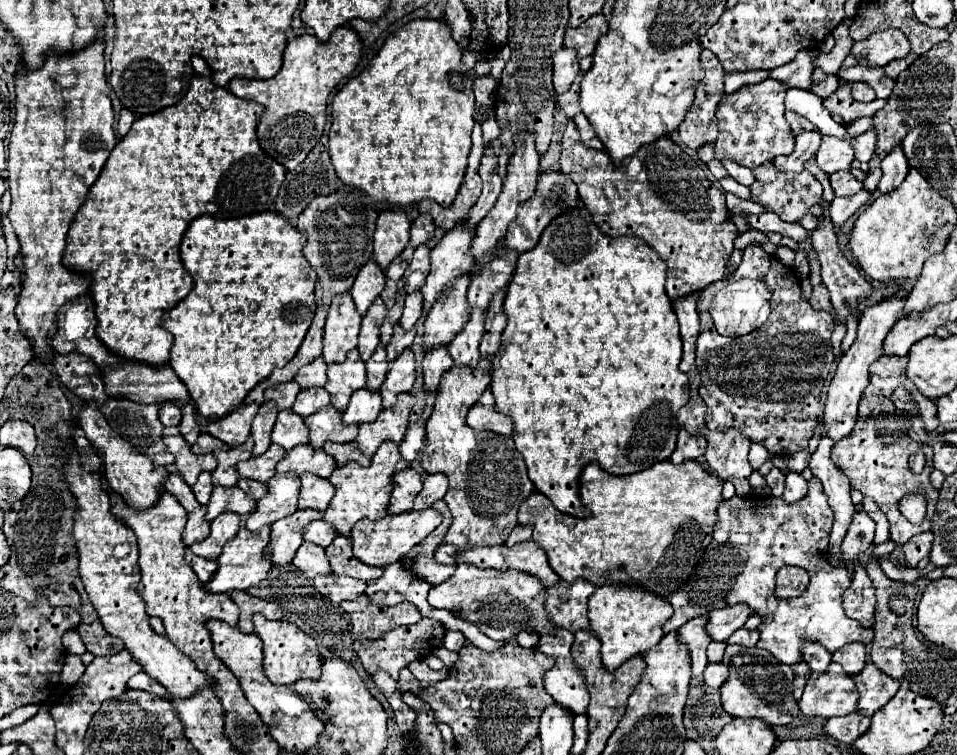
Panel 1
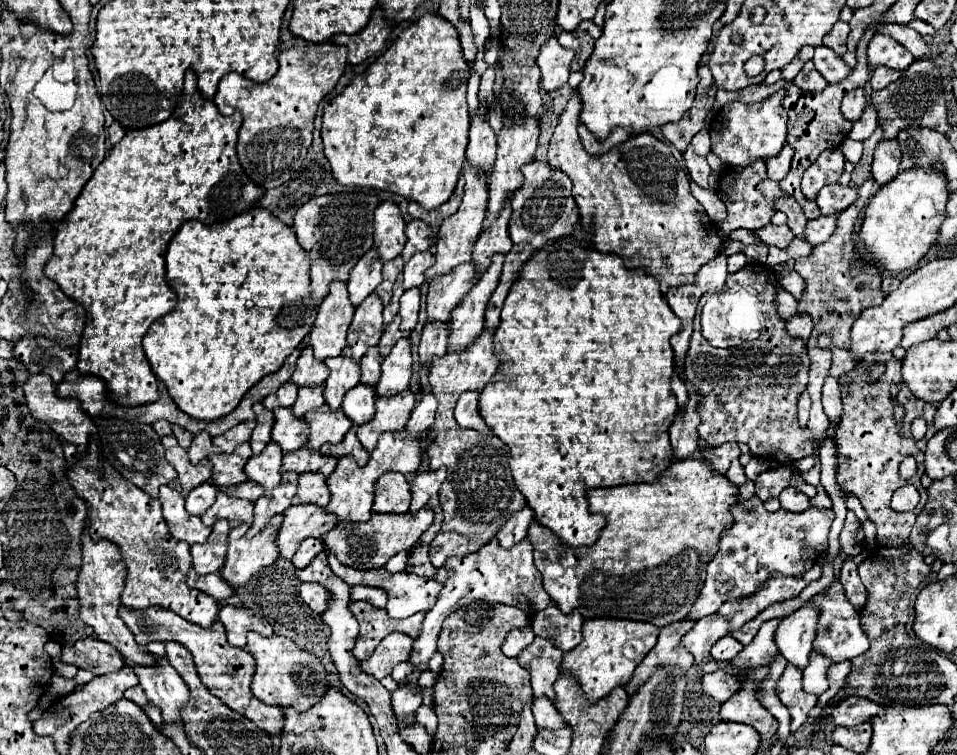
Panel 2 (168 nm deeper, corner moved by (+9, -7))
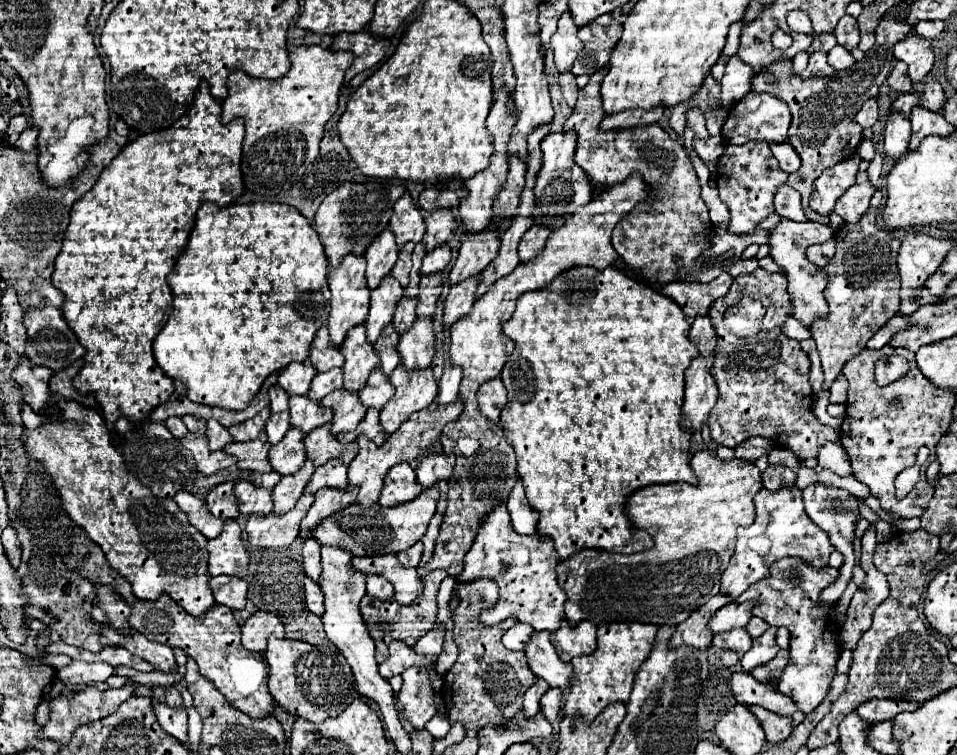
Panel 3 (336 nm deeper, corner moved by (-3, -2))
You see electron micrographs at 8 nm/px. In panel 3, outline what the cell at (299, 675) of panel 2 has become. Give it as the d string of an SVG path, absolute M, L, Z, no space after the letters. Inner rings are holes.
M270 636L264 656L270 666L270 694L286 712L310 722L322 722L324 718L340 714L344 706L352 702L352 698L348 698L348 694L354 692L352 670L342 654L330 650L328 646L312 646L300 640L280 640Z

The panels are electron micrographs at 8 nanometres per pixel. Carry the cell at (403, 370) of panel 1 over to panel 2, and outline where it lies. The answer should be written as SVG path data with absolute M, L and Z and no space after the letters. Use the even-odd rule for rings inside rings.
M400 339L390 355L382 361L382 377L376 385L376 395L392 397L404 391L412 377L412 355L410 355L410 339Z

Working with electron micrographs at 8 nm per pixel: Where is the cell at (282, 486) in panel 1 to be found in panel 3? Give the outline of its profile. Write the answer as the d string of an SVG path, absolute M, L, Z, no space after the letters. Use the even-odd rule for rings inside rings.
M306 460L304 466L296 474L282 476L280 482L272 490L272 502L274 502L272 514L276 514L276 516L286 514L298 502L298 498L302 496L304 486L312 478L312 474L314 474L314 466L312 466L312 462Z

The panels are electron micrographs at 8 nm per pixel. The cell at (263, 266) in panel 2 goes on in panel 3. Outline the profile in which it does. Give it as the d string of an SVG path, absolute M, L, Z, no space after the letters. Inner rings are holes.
M254 202L218 208L202 204L188 244L168 274L174 308L166 326L154 338L152 348L158 366L188 388L192 402L244 410L272 372L306 360L316 332L328 320L330 290L326 272L328 260L316 230L292 206Z

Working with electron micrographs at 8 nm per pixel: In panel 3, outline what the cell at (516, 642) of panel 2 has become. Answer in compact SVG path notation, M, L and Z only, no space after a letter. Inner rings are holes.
M516 622L510 630L506 630L506 634L502 636L502 644L508 648L508 650L524 650L530 636L532 636L532 626L524 624L524 622Z

